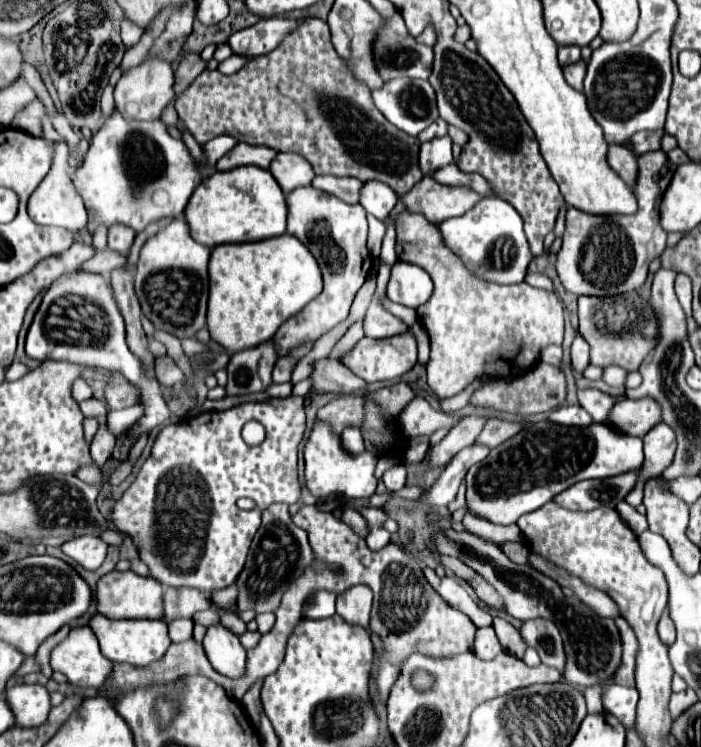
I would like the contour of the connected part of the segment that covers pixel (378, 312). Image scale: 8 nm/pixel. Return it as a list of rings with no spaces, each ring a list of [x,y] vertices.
[[[380,262],[378,286],[376,286],[374,298],[368,306],[368,312],[364,316],[364,336],[366,338],[390,338],[390,336],[396,336],[406,330],[406,324],[400,318],[392,316],[382,304],[382,300],[386,296],[388,278],[390,278],[390,268],[384,262]]]

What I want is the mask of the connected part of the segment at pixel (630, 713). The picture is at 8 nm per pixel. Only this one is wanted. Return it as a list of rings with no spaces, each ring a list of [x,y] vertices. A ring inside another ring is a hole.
[[[612,686],[604,692],[604,710],[616,714],[625,728],[634,726],[638,690],[634,686]]]

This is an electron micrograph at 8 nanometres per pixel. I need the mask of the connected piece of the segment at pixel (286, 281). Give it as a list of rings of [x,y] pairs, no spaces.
[[[282,234],[282,236],[276,236],[276,238],[266,238],[266,240],[258,240],[258,242],[244,242],[244,244],[220,244],[212,250],[212,256],[210,256],[210,300],[208,300],[208,330],[210,330],[210,336],[212,340],[216,340],[224,350],[228,352],[238,352],[238,350],[246,350],[246,348],[254,348],[262,342],[268,342],[276,330],[292,316],[296,316],[310,300],[314,300],[318,294],[322,292],[322,272],[320,272],[320,266],[316,262],[316,258],[310,254],[310,250],[294,236],[290,234]]]

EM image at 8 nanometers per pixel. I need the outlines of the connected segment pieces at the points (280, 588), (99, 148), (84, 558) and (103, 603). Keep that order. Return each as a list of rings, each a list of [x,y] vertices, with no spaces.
[[[272,504],[262,512],[262,524],[252,540],[246,566],[236,578],[238,588],[238,610],[252,610],[256,614],[276,612],[282,600],[282,594],[316,562],[316,556],[308,544],[308,536],[302,528],[298,528],[286,504]]]
[[[114,110],[92,136],[84,164],[72,172],[72,182],[92,212],[90,234],[94,234],[96,226],[110,228],[112,224],[124,224],[134,232],[142,232],[152,222],[184,216],[192,192],[202,182],[202,174],[186,144],[172,138],[160,120],[126,122]]]
[[[86,534],[86,536],[80,536],[80,538],[72,538],[70,542],[62,544],[60,548],[66,556],[70,556],[74,562],[84,566],[86,570],[96,570],[106,558],[108,544],[98,536]]]
[[[108,572],[98,582],[98,612],[106,618],[148,618],[148,620],[162,620],[164,618],[164,604],[162,604],[162,584],[154,578],[138,576],[134,572]]]

